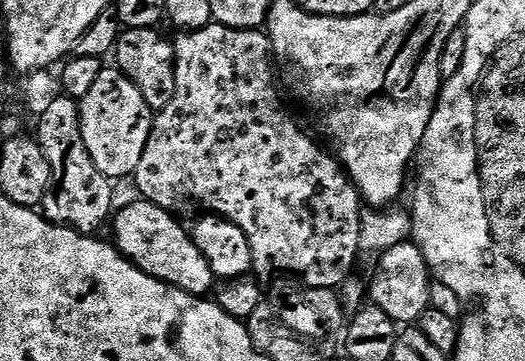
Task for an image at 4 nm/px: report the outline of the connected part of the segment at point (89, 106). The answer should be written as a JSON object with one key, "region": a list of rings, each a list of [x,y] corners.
{"region":[[[102,69],[88,94],[80,99],[79,124],[84,146],[103,178],[117,180],[133,175],[144,156],[155,117],[155,111],[150,109],[144,96],[140,96],[140,88],[136,88],[121,70]]]}

